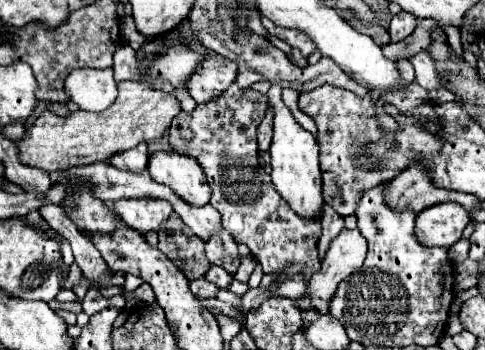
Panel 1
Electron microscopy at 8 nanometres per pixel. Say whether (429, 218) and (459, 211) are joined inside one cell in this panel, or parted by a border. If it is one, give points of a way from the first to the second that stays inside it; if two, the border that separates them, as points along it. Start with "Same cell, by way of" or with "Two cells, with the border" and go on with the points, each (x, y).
Same cell, by way of (443, 211)

